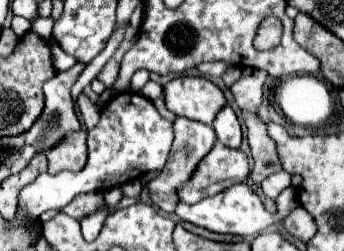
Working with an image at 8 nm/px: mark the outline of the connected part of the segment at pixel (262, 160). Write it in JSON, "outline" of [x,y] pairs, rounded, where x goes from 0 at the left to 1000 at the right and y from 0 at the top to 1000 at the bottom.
{"outline":[[[706,450],[706,466],[712,466],[712,498],[724,514],[724,578],[730,578],[730,610],[735,610],[735,641],[741,641],[735,681],[730,681],[730,721],[741,737],[753,737],[770,705],[817,681],[817,649],[805,633],[799,570],[776,538],[776,498],[730,450]]]}

